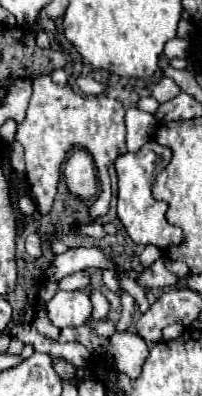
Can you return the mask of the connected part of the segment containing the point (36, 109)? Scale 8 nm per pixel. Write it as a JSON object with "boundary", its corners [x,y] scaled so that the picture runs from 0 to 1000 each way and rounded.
{"boundary":[[[188,192],[168,202],[168,237],[149,247],[129,298],[109,308],[89,308],[79,354],[119,369],[139,470],[149,470],[168,510],[178,510],[178,525],[208,545],[248,540],[248,530],[257,530],[257,510],[277,495],[287,460],[297,460],[297,419],[366,369],[426,374],[455,389],[465,414],[485,424],[495,495],[446,523],[446,545],[475,556],[475,551],[505,551],[535,540],[545,500],[554,500],[535,419],[594,389],[624,384],[614,273],[584,253],[535,247],[515,237],[485,237],[485,242],[416,237],[406,242],[396,232],[366,232],[347,212],[297,217],[297,212],[257,207],[248,192]]]}

